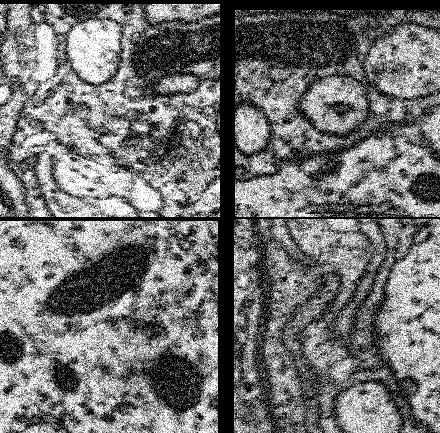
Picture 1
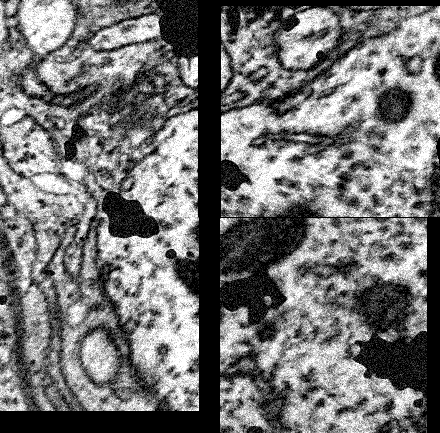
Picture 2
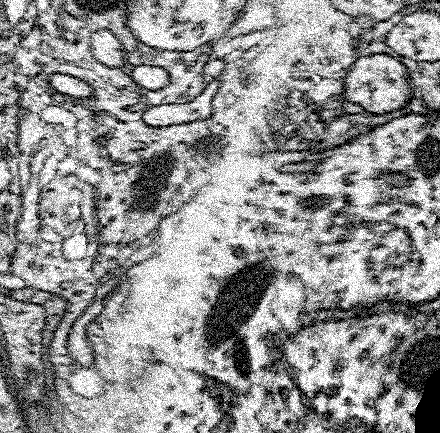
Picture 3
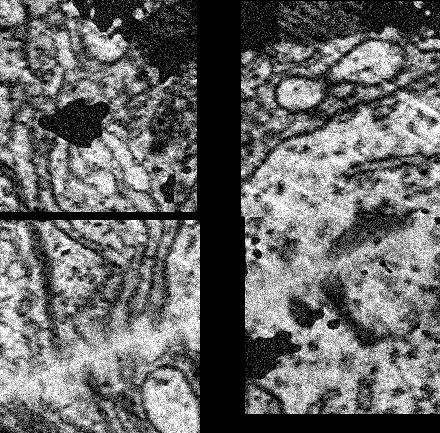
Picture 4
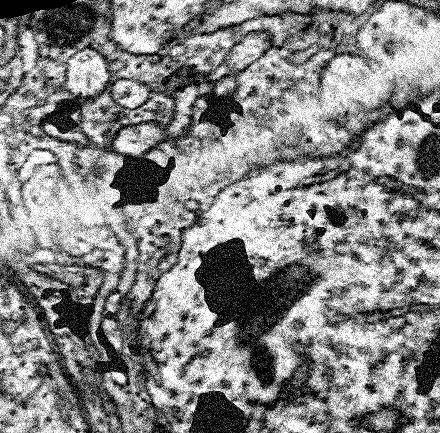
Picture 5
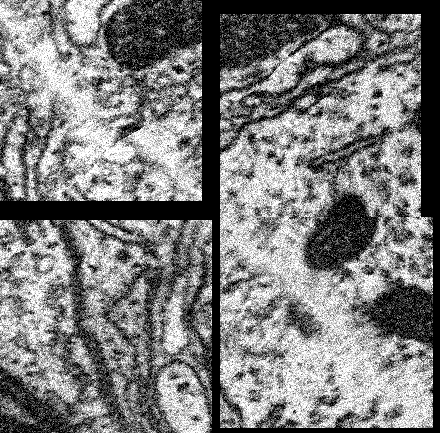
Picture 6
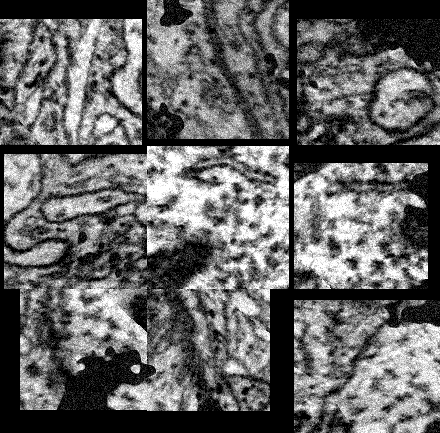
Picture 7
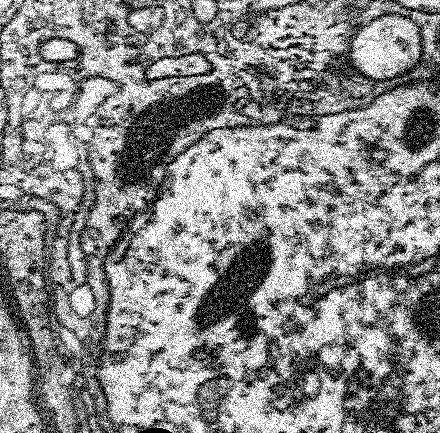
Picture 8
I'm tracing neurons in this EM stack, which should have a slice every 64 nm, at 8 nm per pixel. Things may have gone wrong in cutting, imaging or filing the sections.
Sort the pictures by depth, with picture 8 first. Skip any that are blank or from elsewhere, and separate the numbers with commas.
8, 3, 5, 7, 2, 1, 4, 6

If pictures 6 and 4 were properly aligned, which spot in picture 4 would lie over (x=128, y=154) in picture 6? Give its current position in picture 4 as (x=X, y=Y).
(x=110, y=180)

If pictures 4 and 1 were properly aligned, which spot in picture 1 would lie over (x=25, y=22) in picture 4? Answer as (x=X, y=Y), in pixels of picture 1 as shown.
(x=12, y=29)

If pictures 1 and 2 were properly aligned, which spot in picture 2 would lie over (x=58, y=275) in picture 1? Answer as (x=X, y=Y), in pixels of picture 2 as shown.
(x=224, y=222)

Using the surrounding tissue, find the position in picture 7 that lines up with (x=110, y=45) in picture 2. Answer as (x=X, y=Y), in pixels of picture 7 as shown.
(x=67, y=214)

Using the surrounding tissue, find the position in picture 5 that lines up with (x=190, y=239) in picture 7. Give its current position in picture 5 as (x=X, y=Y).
(x=320, y=247)

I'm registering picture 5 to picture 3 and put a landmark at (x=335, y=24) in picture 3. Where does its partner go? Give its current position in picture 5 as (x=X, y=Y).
(x=306, y=33)

